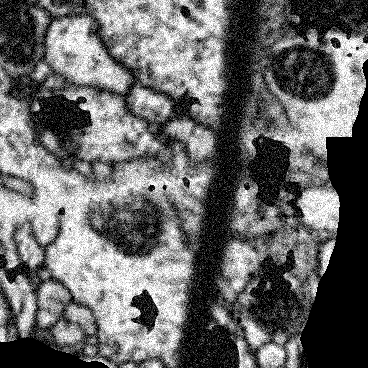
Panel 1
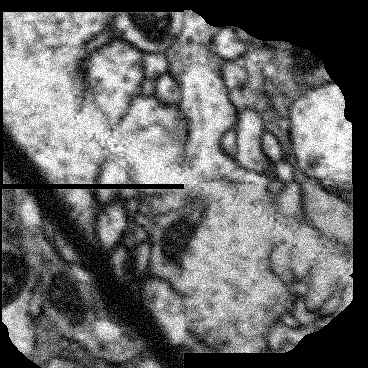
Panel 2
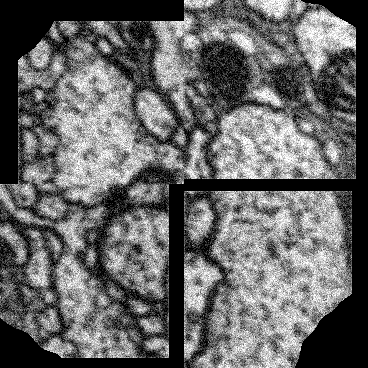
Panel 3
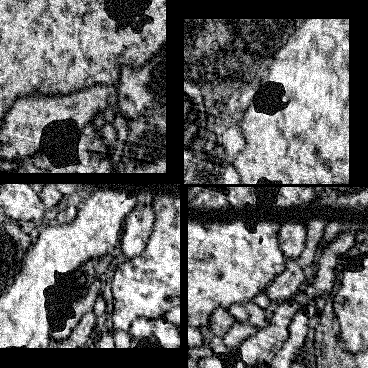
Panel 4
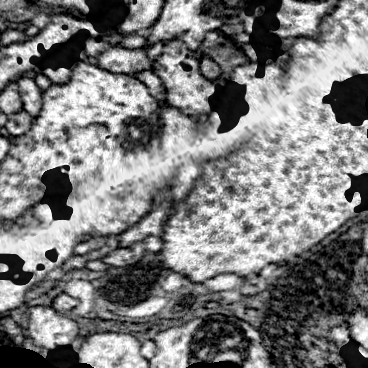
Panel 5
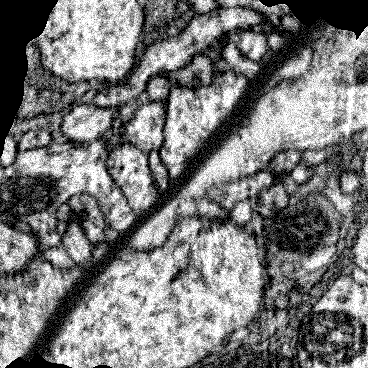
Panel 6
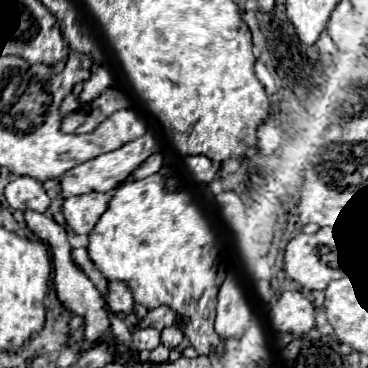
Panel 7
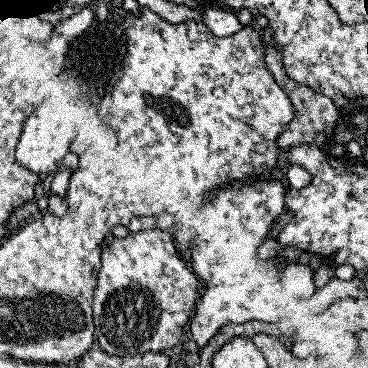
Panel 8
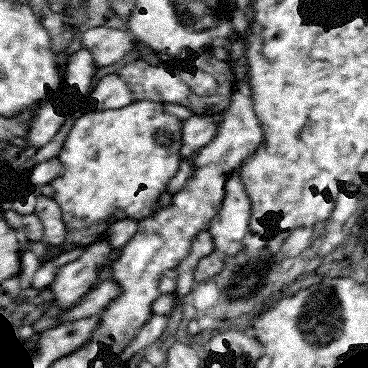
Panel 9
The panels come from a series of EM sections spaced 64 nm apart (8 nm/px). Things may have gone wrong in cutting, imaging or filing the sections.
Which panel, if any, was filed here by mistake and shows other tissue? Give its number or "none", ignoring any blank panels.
8

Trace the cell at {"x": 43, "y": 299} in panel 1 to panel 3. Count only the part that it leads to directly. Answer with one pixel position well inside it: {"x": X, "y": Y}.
{"x": 38, "y": 173}

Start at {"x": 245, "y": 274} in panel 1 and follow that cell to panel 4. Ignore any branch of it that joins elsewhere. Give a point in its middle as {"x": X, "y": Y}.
{"x": 21, "y": 203}

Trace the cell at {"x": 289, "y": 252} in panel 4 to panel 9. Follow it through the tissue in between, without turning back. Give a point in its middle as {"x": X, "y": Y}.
{"x": 109, "y": 93}

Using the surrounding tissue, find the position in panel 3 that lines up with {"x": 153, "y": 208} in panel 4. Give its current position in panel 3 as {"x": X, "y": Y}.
{"x": 160, "y": 134}

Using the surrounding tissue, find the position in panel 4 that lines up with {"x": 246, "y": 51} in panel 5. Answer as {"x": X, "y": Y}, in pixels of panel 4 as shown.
{"x": 95, "y": 125}

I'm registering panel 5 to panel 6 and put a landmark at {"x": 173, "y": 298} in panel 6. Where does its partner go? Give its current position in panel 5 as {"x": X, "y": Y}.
{"x": 274, "y": 200}

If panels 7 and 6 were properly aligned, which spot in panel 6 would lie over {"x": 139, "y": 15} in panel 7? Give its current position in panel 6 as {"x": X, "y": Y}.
{"x": 110, "y": 331}

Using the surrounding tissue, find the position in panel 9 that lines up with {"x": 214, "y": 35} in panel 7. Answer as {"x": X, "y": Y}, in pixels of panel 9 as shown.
{"x": 343, "y": 151}

